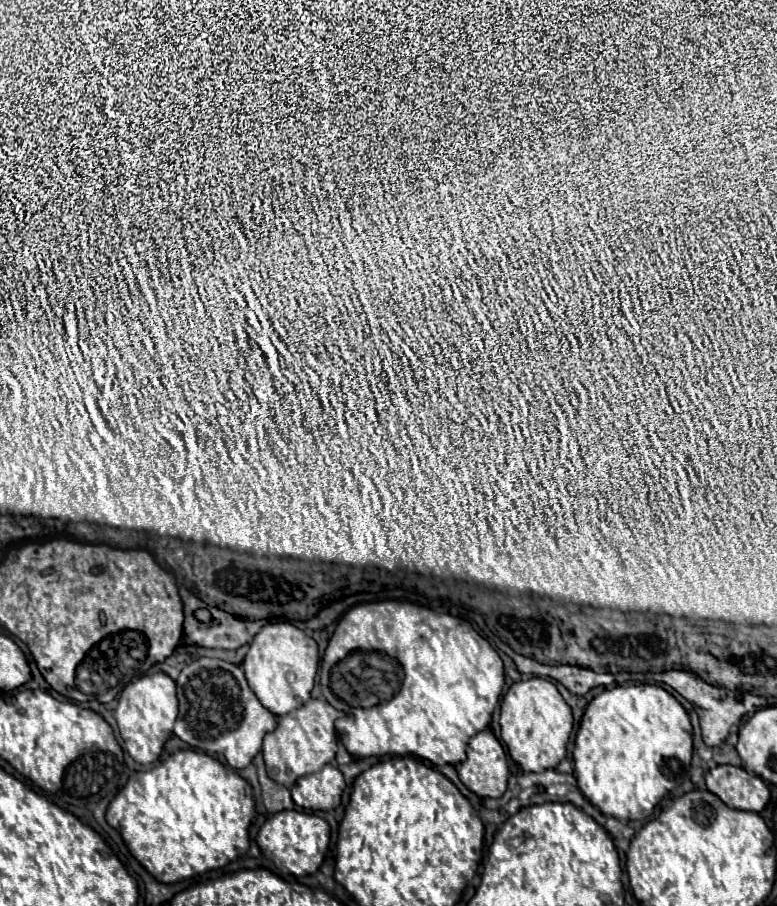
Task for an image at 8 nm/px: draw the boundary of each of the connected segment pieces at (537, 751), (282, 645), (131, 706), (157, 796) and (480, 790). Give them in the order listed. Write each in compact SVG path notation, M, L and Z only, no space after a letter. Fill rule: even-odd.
M542 677L516 681L500 703L500 735L510 757L524 771L554 769L566 757L566 743L572 733L572 711L558 693L556 685Z
M268 623L256 633L242 661L242 669L260 703L274 715L286 715L310 699L318 671L318 645L292 623Z
M150 673L135 678L128 687L124 687L118 707L114 709L114 717L118 723L120 737L136 763L148 765L154 763L166 739L172 735L172 727L178 715L178 699L176 699L176 683L166 673Z
M182 749L148 771L132 773L126 787L108 805L106 821L114 829L118 827L132 855L148 869L148 873L156 881L176 883L180 879L212 871L234 861L238 857L236 839L248 837L248 825L252 821L252 815L254 799L248 781L244 781L236 771L203 751Z
M490 729L468 741L468 757L456 765L460 781L478 797L502 797L508 783L508 763L500 741Z

